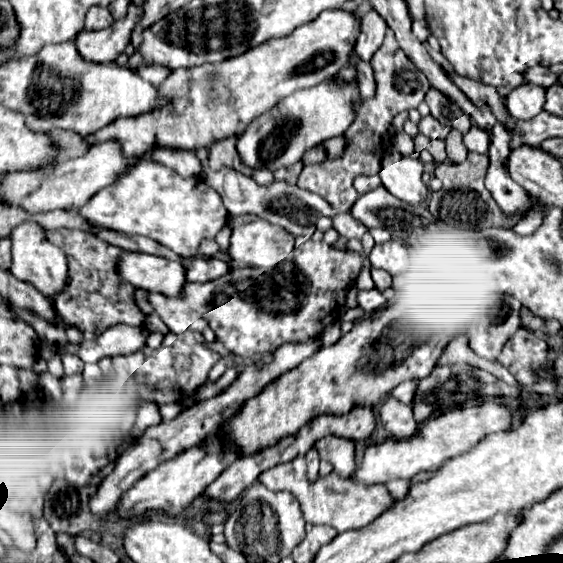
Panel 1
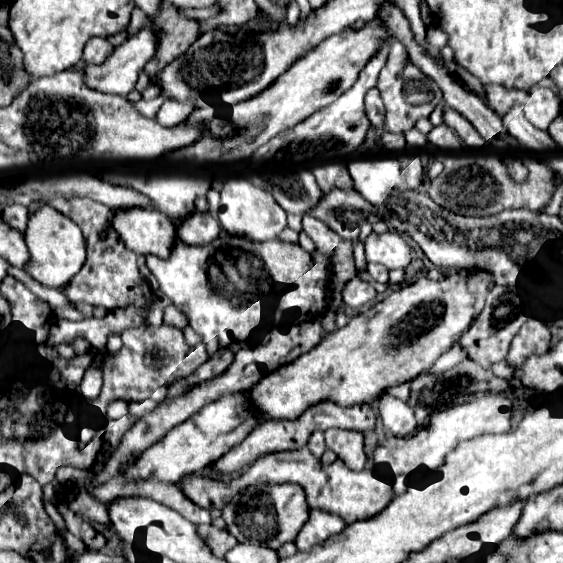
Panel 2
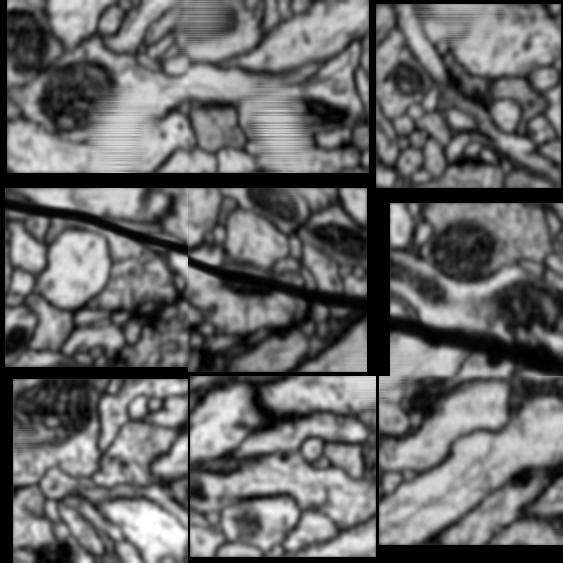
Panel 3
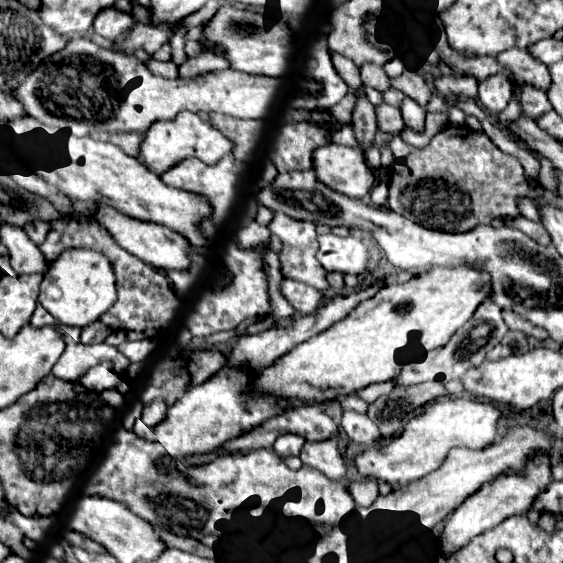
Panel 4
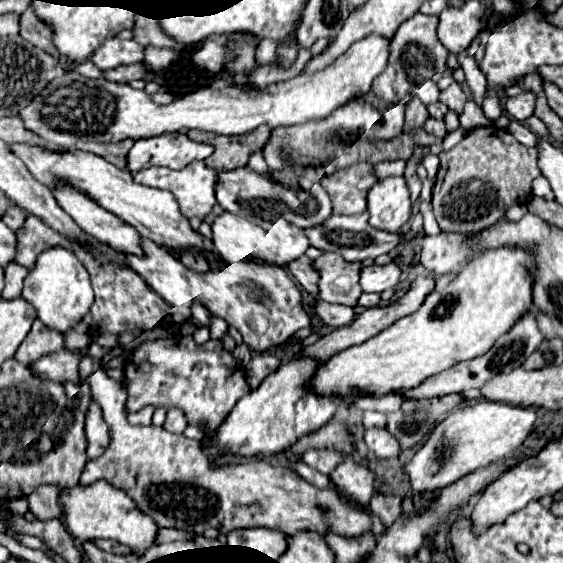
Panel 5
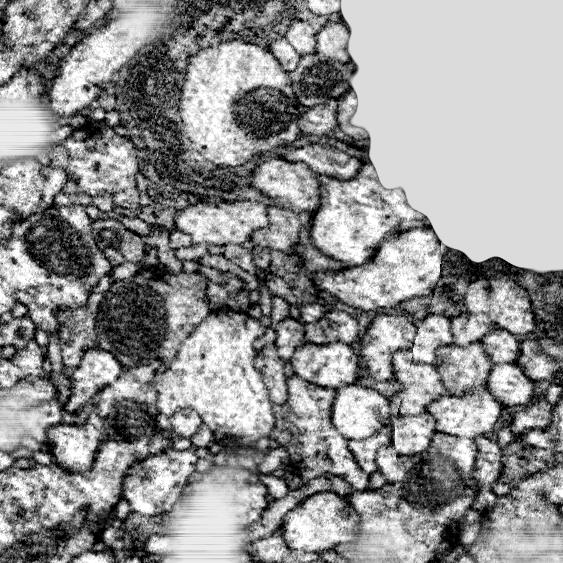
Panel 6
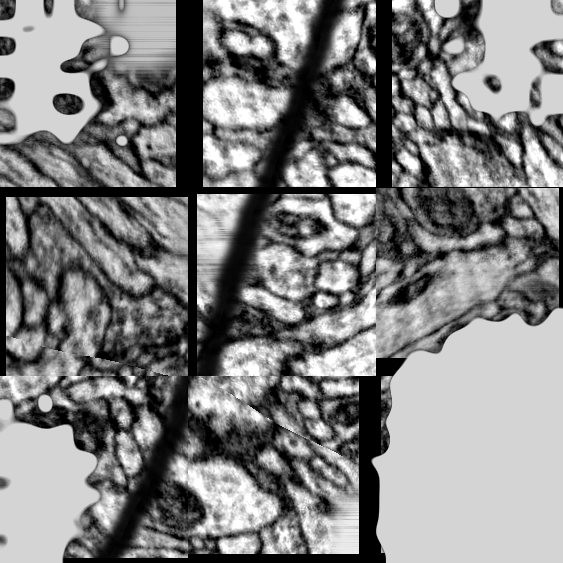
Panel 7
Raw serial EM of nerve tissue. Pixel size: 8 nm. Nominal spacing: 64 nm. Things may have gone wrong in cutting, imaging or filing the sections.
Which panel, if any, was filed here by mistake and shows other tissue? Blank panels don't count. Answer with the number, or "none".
6

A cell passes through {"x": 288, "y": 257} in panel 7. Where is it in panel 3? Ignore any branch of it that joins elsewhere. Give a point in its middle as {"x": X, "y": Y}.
{"x": 328, "y": 275}

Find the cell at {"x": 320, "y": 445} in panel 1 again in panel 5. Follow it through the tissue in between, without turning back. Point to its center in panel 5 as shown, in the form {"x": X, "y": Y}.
{"x": 354, "y": 481}

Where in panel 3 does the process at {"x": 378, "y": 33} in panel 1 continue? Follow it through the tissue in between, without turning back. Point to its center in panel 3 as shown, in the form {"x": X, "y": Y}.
{"x": 331, "y": 102}

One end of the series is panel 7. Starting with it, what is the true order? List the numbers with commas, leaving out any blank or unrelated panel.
7, 5, 4, 3, 2, 1

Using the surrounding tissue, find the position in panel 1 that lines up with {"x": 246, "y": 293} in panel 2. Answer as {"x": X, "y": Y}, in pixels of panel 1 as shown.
{"x": 276, "y": 296}

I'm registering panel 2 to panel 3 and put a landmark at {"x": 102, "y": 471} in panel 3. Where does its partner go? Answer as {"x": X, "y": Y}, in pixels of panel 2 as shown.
{"x": 94, "y": 462}

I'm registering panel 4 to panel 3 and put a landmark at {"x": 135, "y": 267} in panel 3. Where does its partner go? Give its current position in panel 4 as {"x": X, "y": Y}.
{"x": 142, "y": 287}

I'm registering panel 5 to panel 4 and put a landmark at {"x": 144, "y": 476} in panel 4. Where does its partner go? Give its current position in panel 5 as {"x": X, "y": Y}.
{"x": 161, "y": 469}

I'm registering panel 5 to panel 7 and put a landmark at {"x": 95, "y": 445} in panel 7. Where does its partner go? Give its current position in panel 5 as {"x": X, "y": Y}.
{"x": 61, "y": 424}

